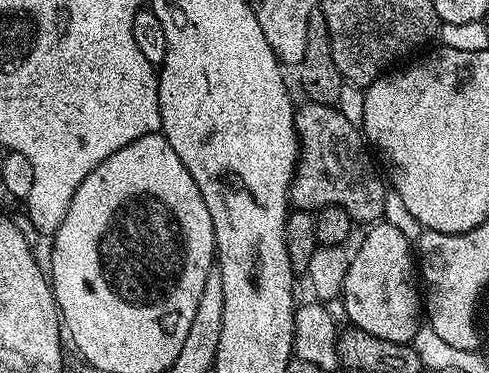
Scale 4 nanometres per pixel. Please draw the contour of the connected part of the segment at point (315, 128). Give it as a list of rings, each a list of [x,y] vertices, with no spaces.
[[[307,101],[304,102],[304,104],[305,104],[304,107],[302,107],[302,105],[299,105],[296,106],[295,109],[295,132],[297,133],[297,137],[299,138],[299,162],[295,164],[295,176],[291,178],[291,194],[289,196],[290,202],[294,204],[294,206],[298,208],[298,210],[310,211],[312,213],[318,212],[320,207],[340,207],[341,209],[345,209],[345,213],[349,213],[349,217],[356,224],[363,223],[362,225],[374,225],[380,222],[380,220],[383,219],[383,210],[385,209],[385,197],[389,194],[389,191],[388,188],[385,186],[385,183],[384,183],[385,188],[383,188],[383,183],[381,180],[379,180],[379,175],[377,172],[375,172],[374,165],[371,163],[367,163],[367,150],[369,150],[369,147],[368,144],[365,142],[365,136],[362,130],[360,130],[360,128],[356,125],[356,123],[354,123],[353,121],[349,121],[349,119],[345,117],[345,114],[341,113],[338,107],[335,105],[332,105],[330,103],[316,103],[314,101]]]

